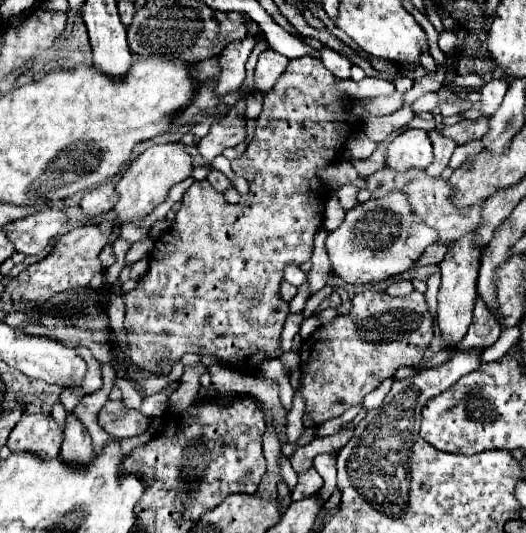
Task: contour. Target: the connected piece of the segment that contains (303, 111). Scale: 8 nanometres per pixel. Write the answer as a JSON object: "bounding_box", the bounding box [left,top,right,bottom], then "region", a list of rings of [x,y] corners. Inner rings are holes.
{"bounding_box":[123,56,361,374],"region":[[[311,56],[291,60],[291,64],[281,74],[281,78],[275,82],[275,86],[265,94],[263,110],[261,110],[261,114],[257,118],[257,126],[255,126],[255,132],[253,132],[253,138],[251,138],[247,150],[239,158],[233,160],[233,172],[243,176],[251,186],[249,196],[241,196],[241,204],[237,204],[237,206],[227,204],[223,194],[219,194],[207,179],[195,180],[193,186],[183,194],[181,210],[175,216],[175,226],[169,232],[165,232],[163,236],[157,238],[159,242],[155,242],[155,248],[153,248],[153,252],[149,256],[147,274],[137,282],[135,290],[131,290],[131,292],[127,292],[123,296],[123,302],[125,302],[125,326],[123,328],[127,332],[127,352],[129,352],[131,362],[137,368],[157,374],[165,362],[175,364],[177,360],[181,360],[183,354],[195,353],[213,354],[219,360],[221,366],[227,366],[227,368],[233,368],[233,370],[239,370],[239,372],[245,372],[245,374],[253,374],[253,372],[257,372],[257,368],[265,360],[281,356],[279,336],[281,336],[281,330],[283,330],[283,322],[285,322],[285,318],[289,314],[289,302],[285,302],[279,296],[279,284],[283,280],[283,268],[285,268],[287,262],[305,262],[305,260],[311,258],[313,236],[317,234],[319,226],[323,224],[323,210],[325,210],[325,200],[327,200],[327,194],[329,194],[329,190],[323,188],[321,180],[315,176],[315,170],[333,164],[339,150],[345,148],[345,144],[349,140],[349,134],[355,134],[355,128],[361,128],[359,118],[351,112],[351,100],[337,90],[337,82],[339,80],[319,60],[315,60]]]}

